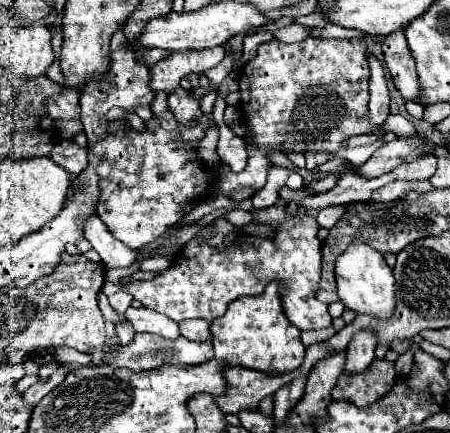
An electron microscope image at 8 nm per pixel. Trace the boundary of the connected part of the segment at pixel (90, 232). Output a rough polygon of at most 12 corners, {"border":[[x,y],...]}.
{"border":[[90,217],[84,237],[108,269],[130,267],[138,253],[120,243],[108,227]]}

